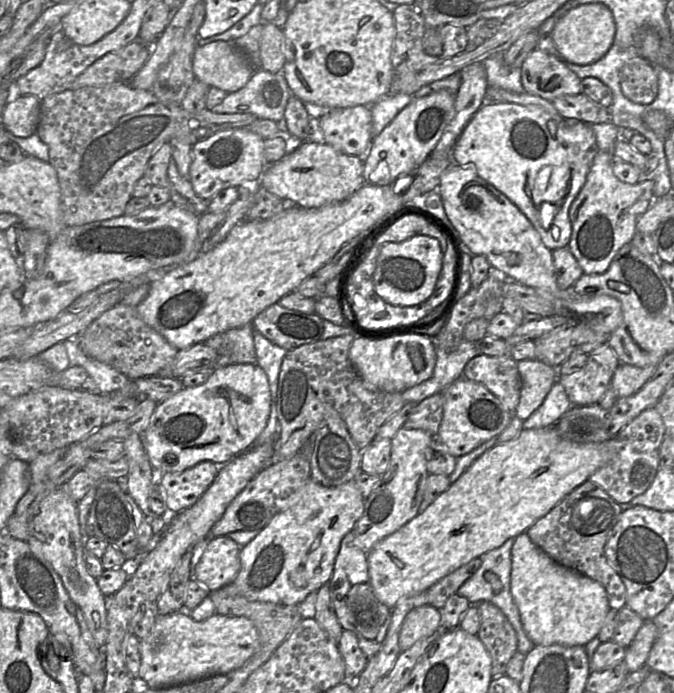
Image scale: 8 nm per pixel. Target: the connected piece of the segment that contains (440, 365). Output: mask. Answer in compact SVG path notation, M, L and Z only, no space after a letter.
M462 339L452 351L436 349L436 364L433 374L427 380L401 392L406 403L418 403L427 397L442 392L445 387L463 377L465 365L479 355L475 342Z

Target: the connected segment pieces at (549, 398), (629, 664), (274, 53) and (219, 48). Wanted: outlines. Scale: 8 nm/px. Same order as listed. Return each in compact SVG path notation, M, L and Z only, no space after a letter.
M555 381L540 407L523 421L523 429L552 426L571 407L564 387Z
M647 620L638 630L633 641L626 648L624 662L629 672L636 671L646 665L650 650L658 636L656 625Z
M266 22L260 39L260 68L279 73L285 64L283 29L274 22Z
M231 41L197 45L192 64L197 80L226 93L244 87L255 72L247 56Z

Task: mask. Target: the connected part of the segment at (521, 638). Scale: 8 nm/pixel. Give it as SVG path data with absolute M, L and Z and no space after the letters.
M509 538L501 546L490 550L480 556L482 564L480 568L457 590L457 594L465 597L471 605L478 604L482 601L488 601L499 607L506 615L509 622L513 626L518 639L518 650L527 655L527 653L535 646L532 641L527 637L521 620L518 607L514 602L510 591L511 581L511 550L515 538Z

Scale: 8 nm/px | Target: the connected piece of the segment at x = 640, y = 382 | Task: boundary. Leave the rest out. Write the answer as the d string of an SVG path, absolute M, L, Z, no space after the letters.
M620 363L614 371L610 386L618 398L636 393L655 372L656 366L638 367Z

